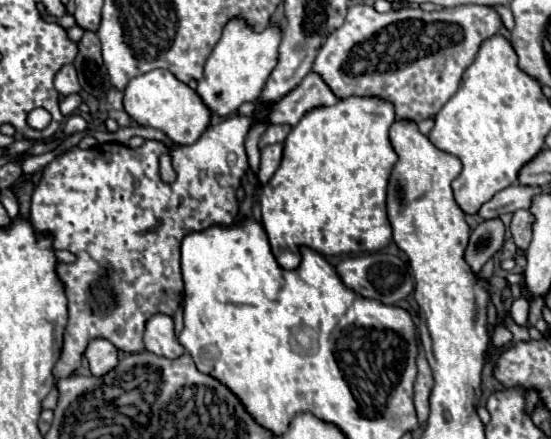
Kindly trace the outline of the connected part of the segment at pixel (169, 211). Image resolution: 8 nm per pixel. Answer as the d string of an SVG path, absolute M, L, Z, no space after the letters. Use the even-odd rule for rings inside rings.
M307 74L303 82L287 94L273 108L257 108L251 118L229 116L215 126L209 126L201 138L191 146L177 146L173 150L173 170L177 174L175 182L167 184L159 176L159 156L167 150L161 142L147 140L139 148L129 148L123 144L97 144L89 150L71 148L63 156L57 156L45 166L43 178L33 192L31 200L31 224L39 236L49 236L53 250L69 250L75 254L73 264L57 264L57 276L65 286L65 296L69 300L69 322L63 336L63 350L53 368L55 378L71 378L87 350L87 344L95 338L109 340L115 348L137 354L143 352L143 330L151 316L167 314L175 316L177 308L183 304L185 286L181 278L181 240L191 232L201 232L211 226L231 226L237 210L237 188L241 176L245 174L245 136L255 118L277 118L277 124L297 126L299 120L313 108L335 106L339 100L325 86L317 74Z

